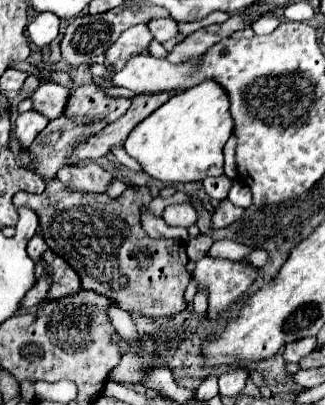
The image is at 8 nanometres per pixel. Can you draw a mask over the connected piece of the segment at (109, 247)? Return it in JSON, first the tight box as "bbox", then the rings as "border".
{"bbox":[16,179,190,317],"border":[[[58,179],[48,183],[46,191],[40,195],[16,195],[16,205],[26,207],[32,205],[32,211],[40,219],[40,233],[48,235],[48,247],[64,257],[80,275],[82,287],[98,291],[100,295],[112,299],[120,309],[136,311],[148,317],[172,317],[186,309],[184,303],[184,291],[190,283],[190,273],[186,269],[188,255],[186,245],[182,241],[156,241],[144,233],[144,227],[140,225],[140,205],[148,203],[150,189],[148,187],[126,187],[126,191],[118,199],[110,199],[104,193],[80,193],[70,191],[62,187]]]}

